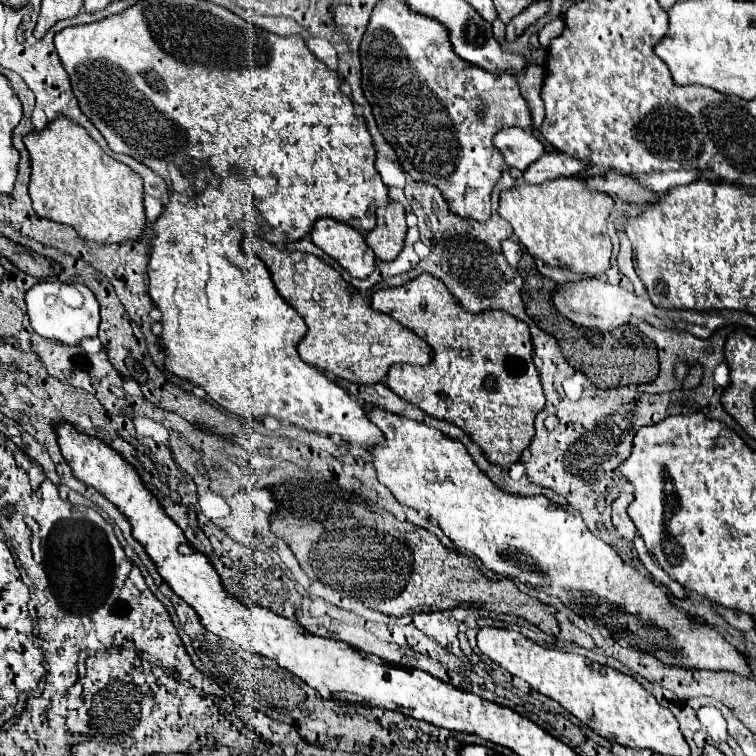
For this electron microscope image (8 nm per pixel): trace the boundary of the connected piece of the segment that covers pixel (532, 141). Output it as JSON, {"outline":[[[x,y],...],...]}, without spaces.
{"outline":[[[503,129],[495,135],[495,145],[501,149],[505,163],[519,171],[525,171],[529,163],[535,163],[543,153],[545,147],[541,141],[533,137],[529,129]]]}

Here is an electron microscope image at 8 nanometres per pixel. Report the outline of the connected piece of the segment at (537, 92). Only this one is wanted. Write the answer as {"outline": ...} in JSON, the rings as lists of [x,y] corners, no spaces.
{"outline":[[[529,63],[525,73],[517,77],[521,95],[529,103],[529,109],[531,109],[531,115],[533,115],[533,129],[539,129],[541,123],[543,123],[543,117],[545,117],[543,99],[541,99],[543,77],[545,77],[545,69],[541,65],[533,65],[533,63]]]}

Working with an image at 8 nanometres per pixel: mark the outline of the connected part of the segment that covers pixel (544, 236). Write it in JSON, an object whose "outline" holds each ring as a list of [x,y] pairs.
{"outline":[[[575,177],[541,185],[519,183],[501,193],[499,201],[499,215],[511,223],[513,235],[531,257],[591,277],[597,277],[611,267],[611,239],[607,235],[607,217],[611,211],[613,199],[609,195],[591,193],[585,183]]]}

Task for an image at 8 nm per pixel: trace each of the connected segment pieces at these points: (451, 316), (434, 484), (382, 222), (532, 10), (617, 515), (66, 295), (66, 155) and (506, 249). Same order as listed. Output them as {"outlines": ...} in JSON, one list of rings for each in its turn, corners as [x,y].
{"outlines":[[[[429,273],[401,287],[375,291],[371,307],[391,315],[415,335],[427,335],[427,345],[435,353],[433,361],[423,367],[393,365],[387,373],[389,389],[431,417],[443,417],[467,431],[493,465],[507,469],[519,461],[535,435],[535,415],[545,405],[539,373],[531,357],[529,327],[505,311],[479,315],[459,311],[455,297]]],[[[383,407],[365,409],[369,419],[383,431],[385,443],[371,449],[373,465],[379,481],[393,493],[393,497],[413,509],[423,509],[431,521],[443,529],[443,533],[453,541],[457,549],[471,551],[477,555],[485,567],[505,575],[509,579],[519,579],[525,585],[531,585],[547,595],[559,597],[571,611],[577,615],[601,623],[617,641],[627,645],[637,645],[641,651],[655,655],[665,665],[693,667],[693,669],[711,669],[711,671],[733,671],[743,677],[751,675],[745,657],[713,627],[697,625],[691,627],[689,615],[677,611],[671,605],[669,597],[645,575],[625,565],[617,551],[607,543],[597,539],[587,525],[583,523],[577,511],[571,511],[563,505],[551,503],[547,497],[519,497],[501,491],[495,483],[473,463],[465,445],[457,439],[445,437],[441,431],[389,413]]],[[[391,201],[387,207],[381,207],[377,213],[377,225],[365,235],[367,245],[373,249],[375,259],[393,261],[401,249],[407,233],[405,211],[401,203]]],[[[539,1],[539,3],[533,3],[529,5],[525,11],[521,11],[517,17],[511,19],[511,23],[507,25],[507,41],[515,41],[517,37],[523,35],[523,31],[533,25],[541,15],[547,13],[547,7],[549,7],[549,1]]],[[[629,485],[619,495],[619,499],[615,499],[615,503],[613,503],[613,525],[619,531],[619,535],[627,541],[633,541],[635,535],[637,535],[637,529],[635,529],[633,521],[627,515],[627,507],[629,507],[631,501],[633,501],[633,485]]],[[[43,280],[25,293],[27,315],[35,333],[45,339],[55,339],[65,345],[79,345],[85,337],[97,337],[99,329],[99,303],[83,283],[61,283]]],[[[59,117],[41,133],[23,137],[23,143],[31,157],[29,197],[37,215],[69,225],[79,237],[95,243],[135,241],[143,235],[147,221],[141,177],[105,155],[83,127]]],[[[505,239],[505,241],[501,243],[501,249],[503,249],[505,259],[507,259],[511,265],[517,265],[517,261],[521,259],[521,247],[519,247],[513,239]]]]}

